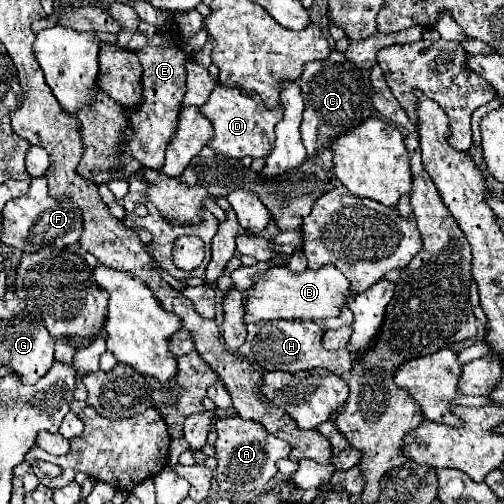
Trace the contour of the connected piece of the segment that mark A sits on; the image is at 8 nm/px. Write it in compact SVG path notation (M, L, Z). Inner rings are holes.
M226 416L218 418L218 440L214 444L216 448L216 480L218 486L230 494L238 494L244 500L252 494L258 494L268 488L268 482L276 476L278 468L276 462L280 458L286 458L292 450L292 446L276 436L272 436L260 422L256 420L244 420L242 416Z

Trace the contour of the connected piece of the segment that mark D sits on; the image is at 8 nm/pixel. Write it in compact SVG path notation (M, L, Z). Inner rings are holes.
M218 84L212 90L208 102L200 110L214 124L214 138L208 142L208 146L216 154L224 154L228 158L266 158L274 148L274 128L282 120L284 112L282 106L266 108L260 98L246 96L238 88L228 88L224 84Z

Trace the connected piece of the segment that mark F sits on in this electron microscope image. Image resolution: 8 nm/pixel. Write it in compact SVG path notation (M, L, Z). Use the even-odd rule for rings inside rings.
M38 176L30 180L30 190L6 202L2 210L4 218L4 232L2 232L2 242L8 246L14 246L22 252L38 252L40 248L64 248L80 240L82 236L82 210L70 196L50 196L46 176Z

